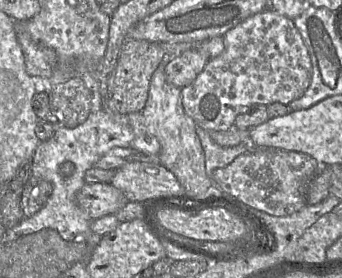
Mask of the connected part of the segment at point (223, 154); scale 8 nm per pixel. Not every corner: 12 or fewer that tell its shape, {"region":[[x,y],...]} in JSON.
{"region":[[196,124],[204,151],[206,173],[211,185],[216,169],[226,167],[249,147],[239,144],[222,147],[209,131]]}

